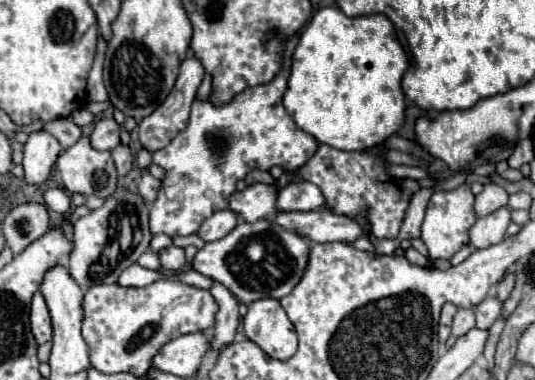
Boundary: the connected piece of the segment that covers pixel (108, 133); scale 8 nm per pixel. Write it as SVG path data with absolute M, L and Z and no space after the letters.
M104 117L94 123L94 131L90 135L92 147L98 151L112 151L120 145L120 125L112 117Z

